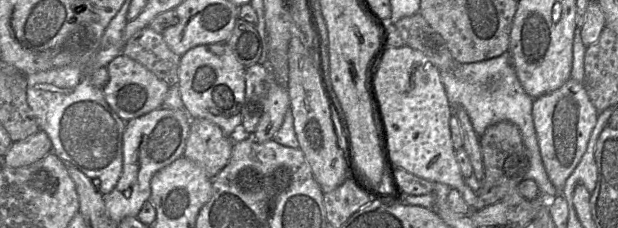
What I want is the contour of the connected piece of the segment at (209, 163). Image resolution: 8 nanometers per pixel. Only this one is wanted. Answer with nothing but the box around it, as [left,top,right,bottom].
[184,119,233,179]

